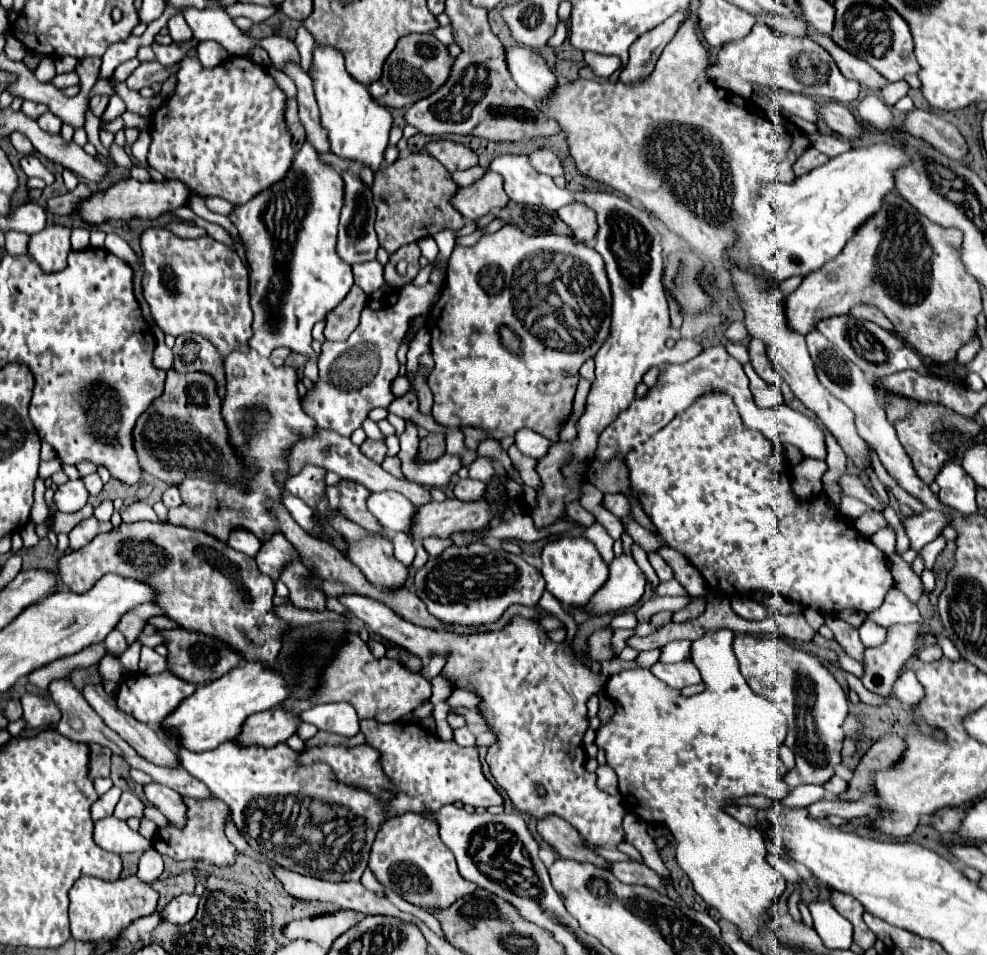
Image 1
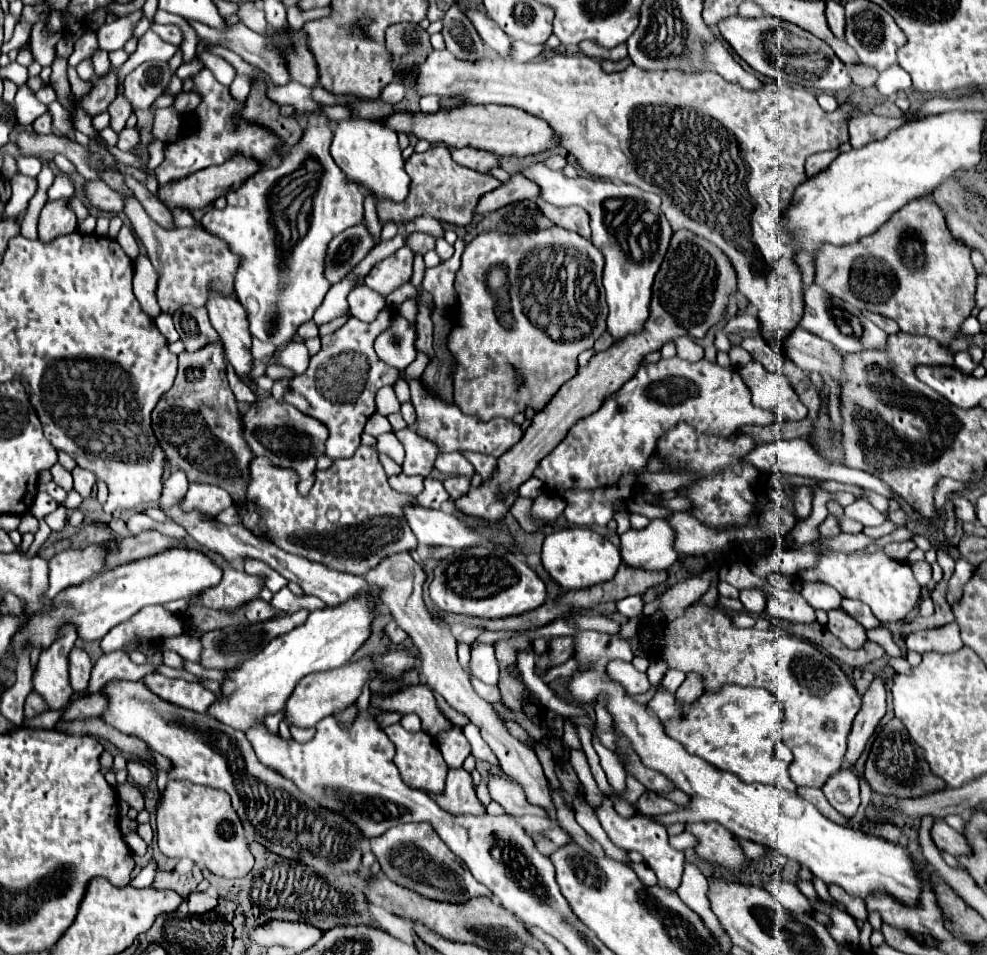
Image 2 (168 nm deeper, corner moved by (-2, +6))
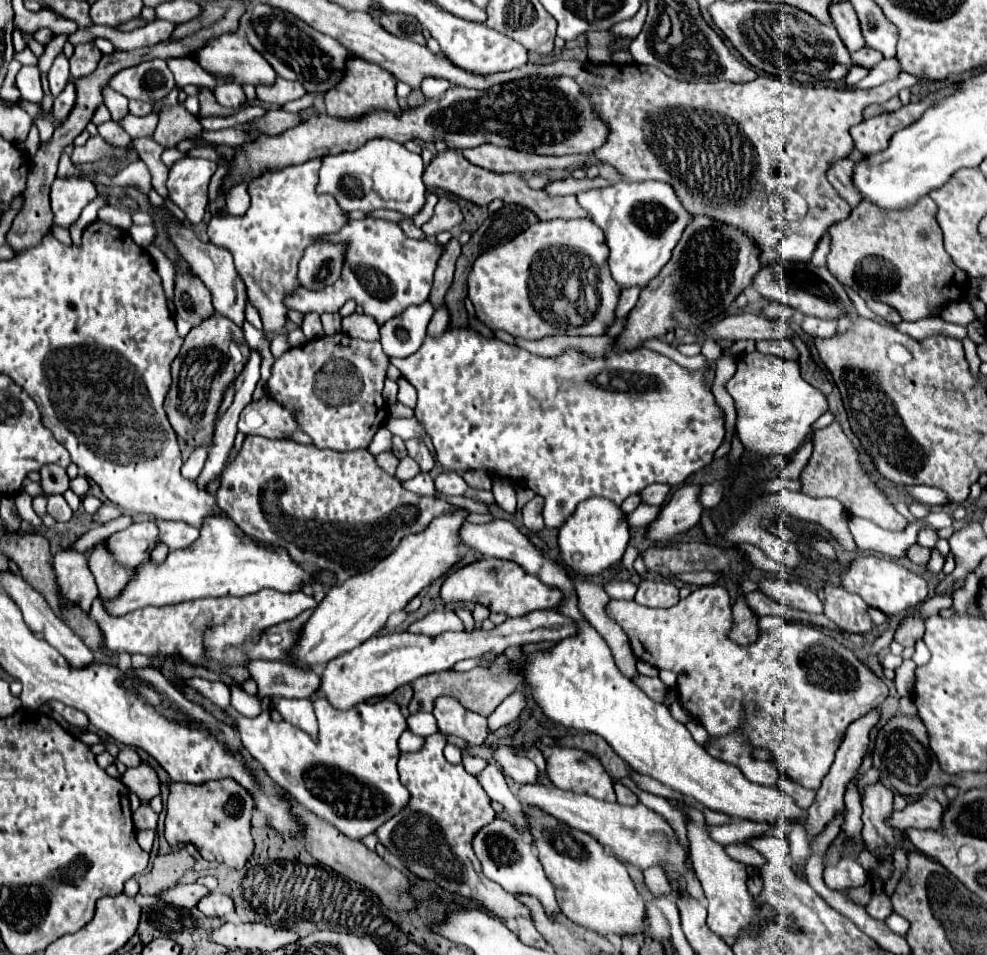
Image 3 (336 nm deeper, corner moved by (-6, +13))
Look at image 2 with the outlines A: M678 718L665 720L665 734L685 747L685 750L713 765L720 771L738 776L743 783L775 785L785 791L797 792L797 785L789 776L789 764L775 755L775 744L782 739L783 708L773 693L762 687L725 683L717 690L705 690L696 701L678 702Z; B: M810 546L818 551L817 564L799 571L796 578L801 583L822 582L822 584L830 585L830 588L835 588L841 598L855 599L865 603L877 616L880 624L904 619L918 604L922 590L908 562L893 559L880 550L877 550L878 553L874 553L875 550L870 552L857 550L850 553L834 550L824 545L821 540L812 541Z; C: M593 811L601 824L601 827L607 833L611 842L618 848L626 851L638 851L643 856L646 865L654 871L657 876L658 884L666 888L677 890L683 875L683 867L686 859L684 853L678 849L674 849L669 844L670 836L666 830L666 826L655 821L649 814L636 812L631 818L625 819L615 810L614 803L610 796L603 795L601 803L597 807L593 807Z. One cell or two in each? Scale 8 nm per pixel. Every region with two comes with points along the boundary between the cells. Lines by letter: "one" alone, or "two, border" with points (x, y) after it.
A: one
B: one
C: one

